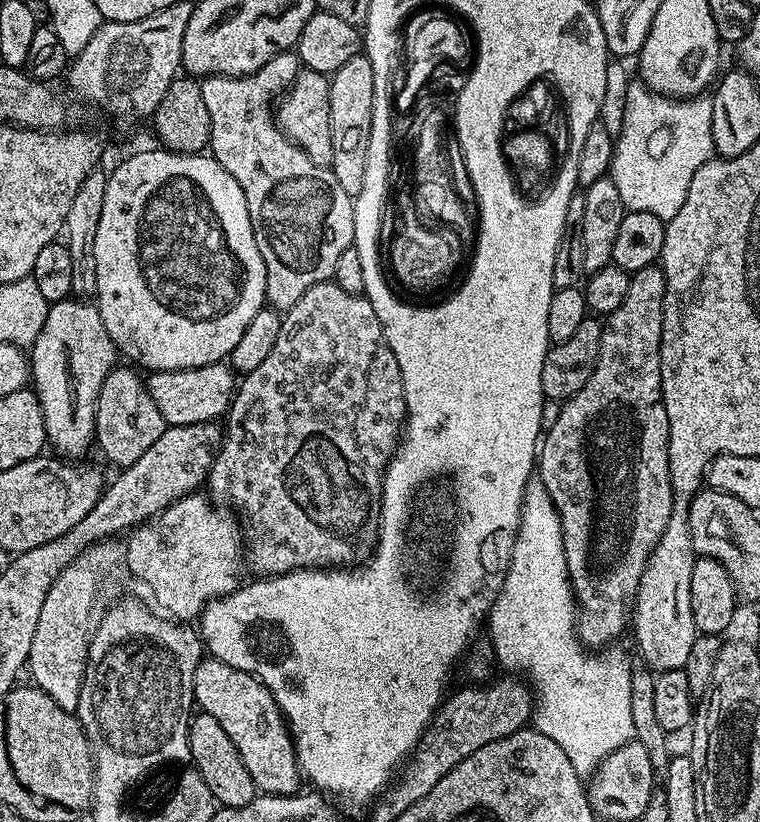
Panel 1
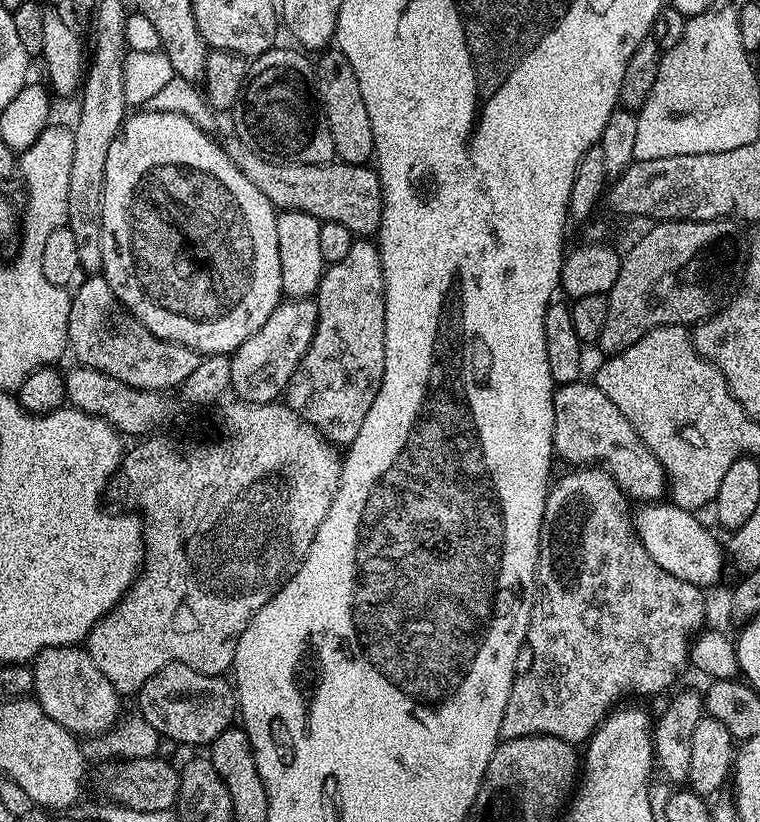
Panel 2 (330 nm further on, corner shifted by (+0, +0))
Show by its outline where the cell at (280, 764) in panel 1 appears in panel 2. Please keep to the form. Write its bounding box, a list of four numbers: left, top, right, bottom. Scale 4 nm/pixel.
[138,664,238,745]

